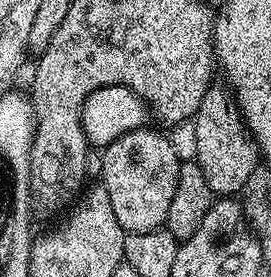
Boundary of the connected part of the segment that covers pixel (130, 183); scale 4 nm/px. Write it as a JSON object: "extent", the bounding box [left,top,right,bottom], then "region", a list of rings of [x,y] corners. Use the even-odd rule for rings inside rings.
{"extent":[101,127,180,234],"region":[[[153,127],[137,128],[135,132],[116,138],[116,142],[104,149],[102,156],[101,187],[108,190],[116,222],[129,234],[151,232],[163,227],[168,218],[168,206],[172,206],[172,194],[176,194],[180,159],[166,136],[153,132]]]}

